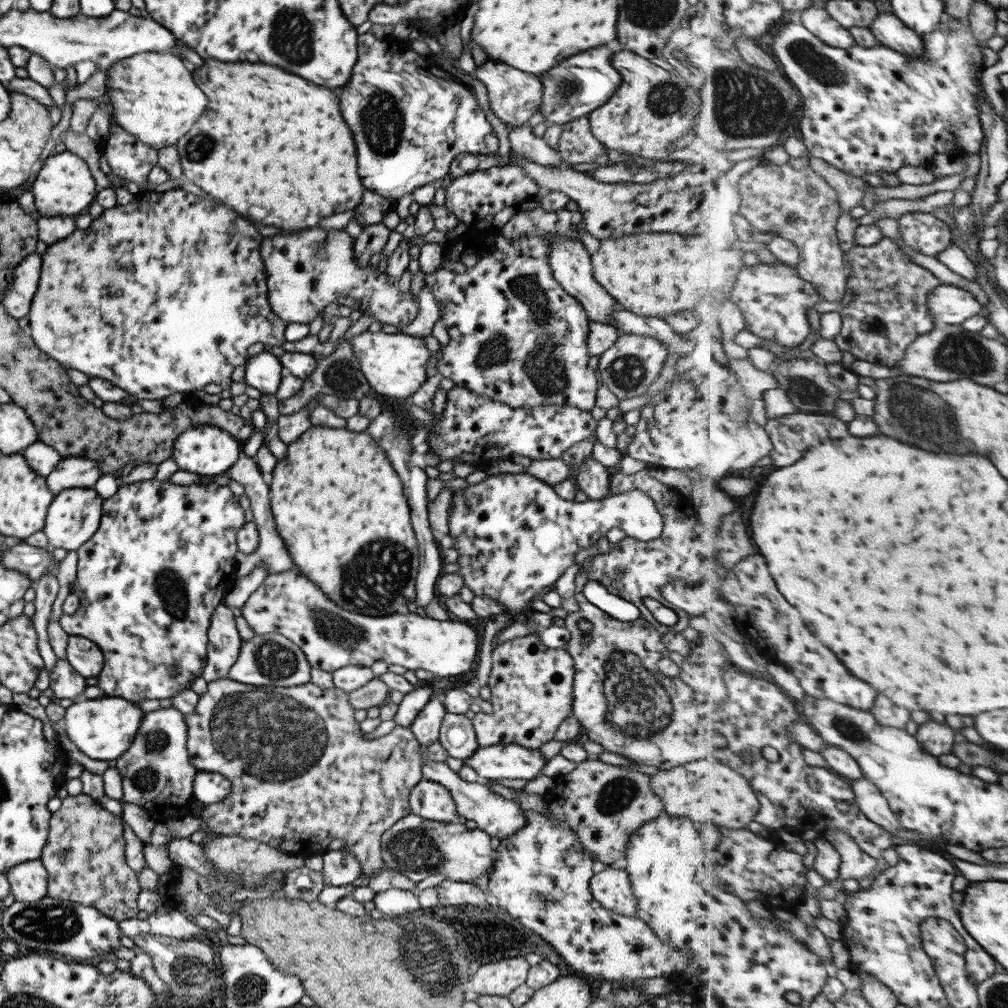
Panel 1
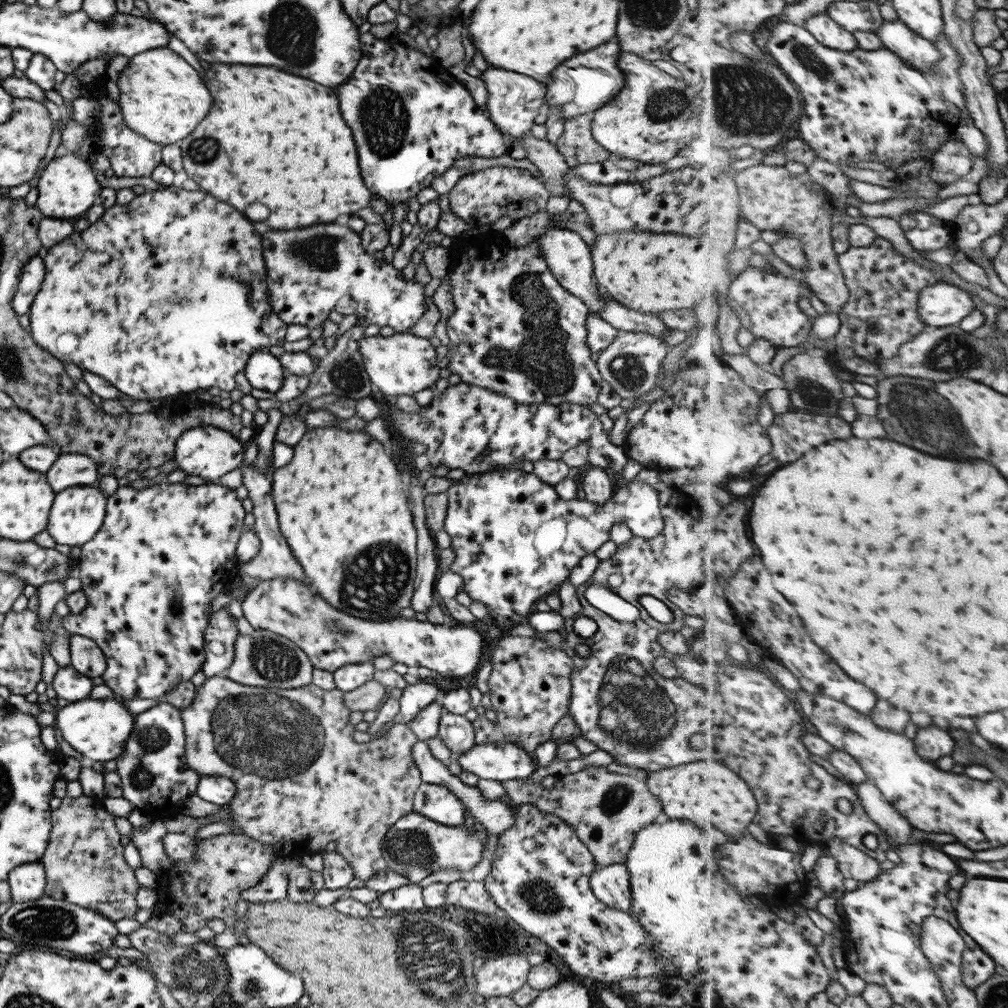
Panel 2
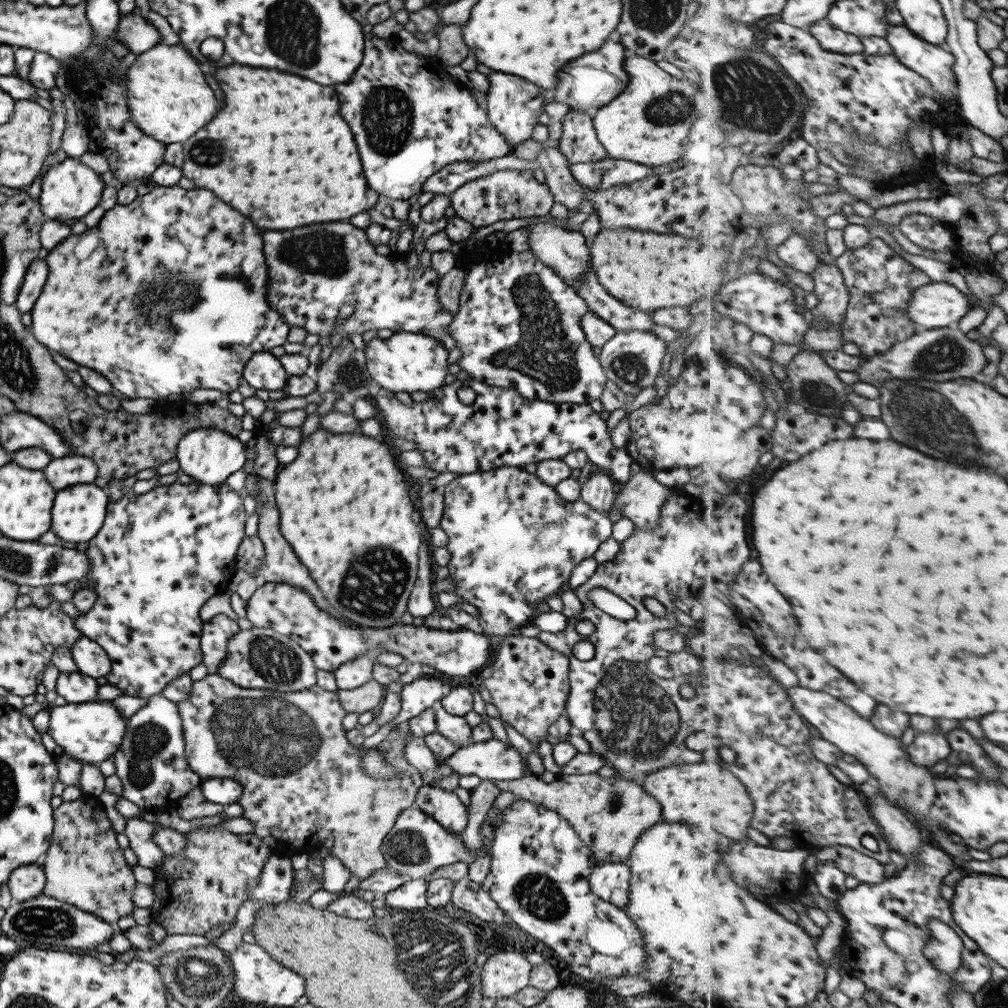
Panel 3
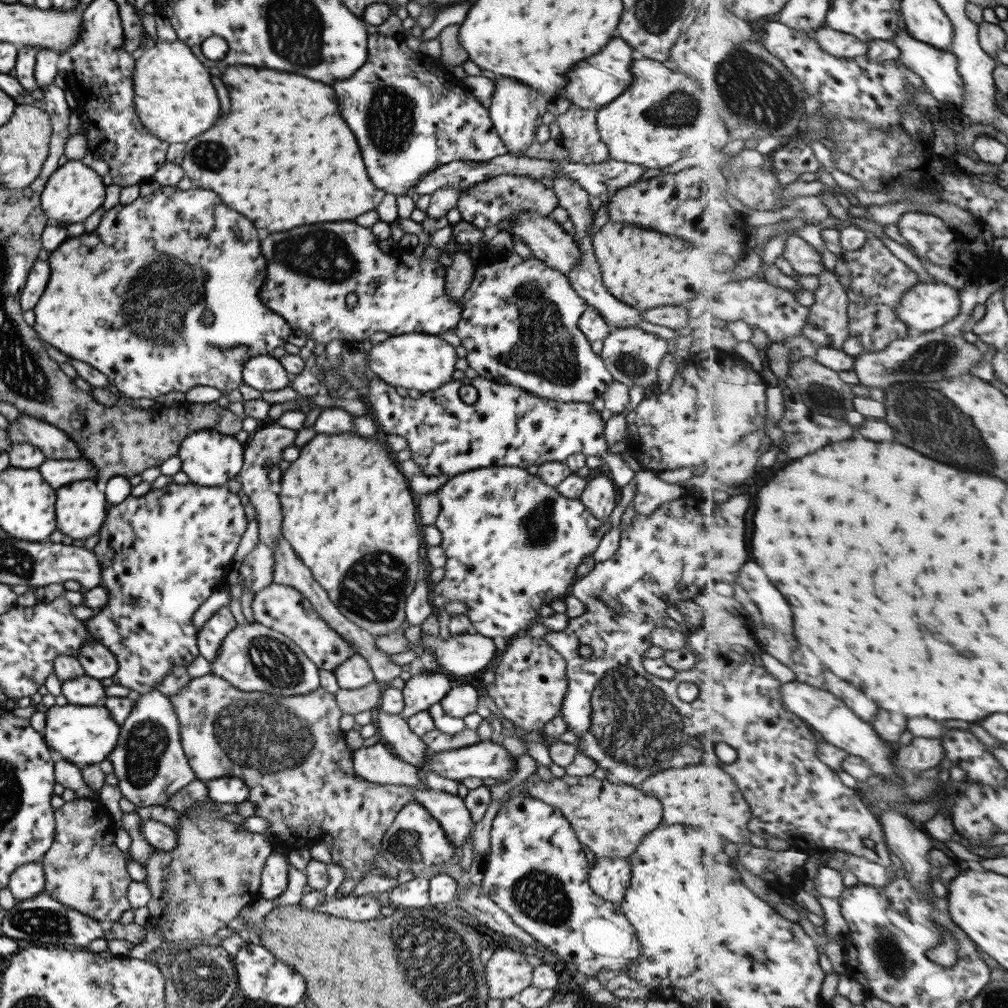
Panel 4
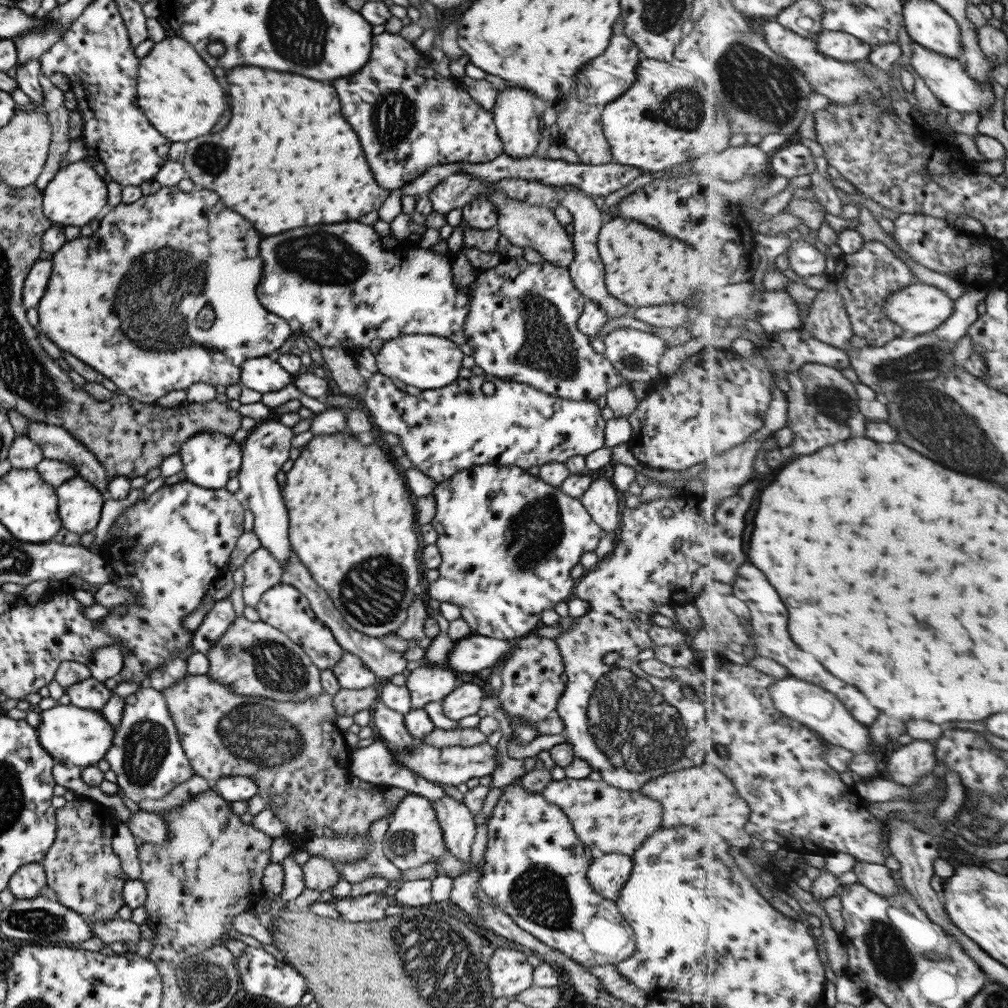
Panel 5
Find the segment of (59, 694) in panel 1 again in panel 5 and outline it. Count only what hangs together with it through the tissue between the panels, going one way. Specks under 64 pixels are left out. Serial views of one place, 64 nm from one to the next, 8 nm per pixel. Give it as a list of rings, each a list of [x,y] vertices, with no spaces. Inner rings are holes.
[[[91,677],[66,686],[64,693],[69,696],[69,702],[72,705],[96,711],[101,710],[112,695],[102,682]]]

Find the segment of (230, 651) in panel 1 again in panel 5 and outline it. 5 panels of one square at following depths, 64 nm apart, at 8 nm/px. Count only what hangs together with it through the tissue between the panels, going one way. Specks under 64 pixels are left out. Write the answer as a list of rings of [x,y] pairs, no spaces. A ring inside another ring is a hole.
[[[227,597],[215,602],[201,624],[192,632],[190,640],[193,650],[207,654],[210,646],[229,628],[235,617],[233,606]]]

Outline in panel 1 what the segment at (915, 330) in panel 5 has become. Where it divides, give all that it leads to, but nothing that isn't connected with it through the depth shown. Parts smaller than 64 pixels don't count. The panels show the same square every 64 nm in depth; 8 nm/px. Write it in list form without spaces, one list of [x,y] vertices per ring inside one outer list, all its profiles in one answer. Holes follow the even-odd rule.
[[[944,283],[930,294],[928,305],[930,306],[931,318],[933,318],[933,322],[938,326],[941,326],[941,324],[963,325],[969,318],[981,314],[981,310],[984,307],[969,290],[965,291],[959,286]]]

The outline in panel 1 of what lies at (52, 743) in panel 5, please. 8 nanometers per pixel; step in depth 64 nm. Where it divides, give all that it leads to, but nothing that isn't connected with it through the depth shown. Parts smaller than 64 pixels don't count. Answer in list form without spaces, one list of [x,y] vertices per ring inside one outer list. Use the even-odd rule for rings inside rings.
[[[119,697],[78,699],[65,709],[61,722],[69,740],[93,760],[113,760],[131,744],[145,712],[136,702]]]

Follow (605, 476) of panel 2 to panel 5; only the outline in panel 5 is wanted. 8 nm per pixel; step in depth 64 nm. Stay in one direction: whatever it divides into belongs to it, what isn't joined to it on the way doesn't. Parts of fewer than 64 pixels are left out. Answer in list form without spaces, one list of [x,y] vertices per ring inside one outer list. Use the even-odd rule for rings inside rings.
[[[601,478],[592,480],[578,498],[593,522],[601,527],[603,534],[619,529],[620,495],[610,480]]]

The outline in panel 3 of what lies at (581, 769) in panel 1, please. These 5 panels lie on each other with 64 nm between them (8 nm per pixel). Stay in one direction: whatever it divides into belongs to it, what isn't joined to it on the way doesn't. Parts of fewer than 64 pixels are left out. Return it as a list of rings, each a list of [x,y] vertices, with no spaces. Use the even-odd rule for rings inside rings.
[[[520,634],[504,636],[499,650],[491,662],[491,675],[483,679],[481,686],[490,694],[493,704],[503,722],[516,730],[532,744],[548,739],[547,729],[564,712],[568,697],[568,658],[545,646],[537,637]],[[535,751],[526,754],[527,768],[532,775],[515,780],[493,780],[499,790],[511,792],[514,800],[523,800],[555,811],[571,826],[581,843],[591,851],[597,864],[627,861],[637,838],[643,830],[655,826],[661,817],[661,806],[641,785],[619,777],[603,777],[596,772],[577,775],[557,775],[554,781],[545,783],[539,776],[544,767]]]

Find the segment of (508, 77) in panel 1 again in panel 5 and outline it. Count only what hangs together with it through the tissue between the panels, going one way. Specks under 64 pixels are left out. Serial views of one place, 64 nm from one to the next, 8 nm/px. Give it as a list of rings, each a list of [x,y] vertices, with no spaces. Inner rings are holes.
[[[506,82],[506,87],[496,93],[492,106],[493,124],[499,140],[502,142],[503,152],[514,159],[522,159],[531,156],[536,150],[537,142],[540,139],[540,130],[543,128],[541,123],[542,113],[545,110],[543,101],[528,90],[521,87],[514,87]]]

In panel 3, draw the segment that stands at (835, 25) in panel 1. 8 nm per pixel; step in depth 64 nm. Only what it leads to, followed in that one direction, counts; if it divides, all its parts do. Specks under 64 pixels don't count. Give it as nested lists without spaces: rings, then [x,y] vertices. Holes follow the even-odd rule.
[[[828,17],[817,19],[810,30],[827,50],[841,54],[857,54],[865,50],[864,42],[856,34],[834,27]]]

